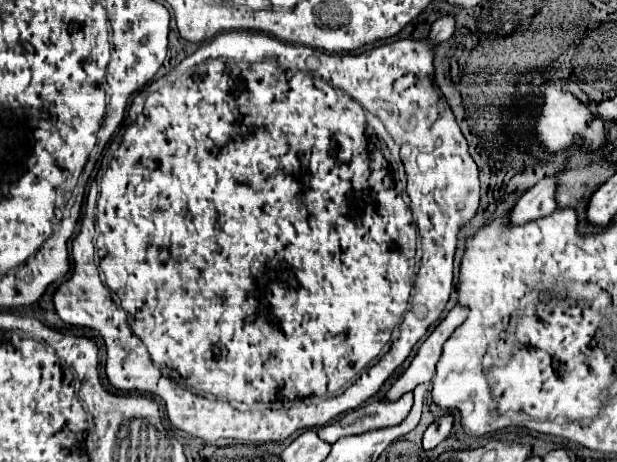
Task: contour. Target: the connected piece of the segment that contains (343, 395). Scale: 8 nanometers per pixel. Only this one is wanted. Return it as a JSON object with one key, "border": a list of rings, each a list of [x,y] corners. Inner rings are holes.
{"border":[[[444,16],[434,22],[430,36],[424,40],[398,40],[392,44],[376,46],[362,54],[326,54],[310,46],[286,44],[266,34],[228,32],[200,46],[168,76],[148,84],[142,92],[134,96],[136,102],[132,104],[130,120],[126,122],[122,140],[112,152],[112,158],[104,168],[102,180],[97,175],[91,183],[81,220],[83,225],[94,226],[96,211],[98,234],[94,234],[94,240],[102,242],[102,258],[112,258],[108,260],[112,266],[104,266],[106,280],[120,278],[118,288],[112,284],[112,292],[116,292],[116,296],[120,298],[120,306],[112,302],[110,296],[104,296],[106,290],[100,280],[100,270],[96,268],[95,247],[88,240],[90,230],[86,232],[86,236],[82,234],[74,240],[74,272],[56,288],[53,295],[54,308],[66,324],[94,328],[102,334],[107,350],[106,375],[116,390],[138,390],[160,396],[168,406],[168,418],[172,426],[186,434],[198,436],[204,442],[216,442],[218,438],[238,438],[256,444],[284,442],[298,430],[324,426],[336,416],[358,408],[380,390],[390,374],[410,356],[416,342],[440,318],[453,290],[454,250],[458,232],[478,210],[478,166],[468,152],[466,138],[462,136],[446,98],[434,84],[434,50],[438,44],[446,42],[452,32],[454,18]],[[314,56],[320,64],[318,68],[308,68],[306,62]],[[366,110],[376,114],[386,124],[386,130],[400,145],[400,164],[392,156],[384,140],[378,140],[376,136],[372,138],[372,134],[368,132]],[[420,152],[424,152],[426,160],[424,172],[420,172],[416,162]],[[418,228],[422,240],[420,270],[416,270]],[[78,242],[88,242],[88,246],[78,246]],[[390,340],[390,350],[380,356]]]}

